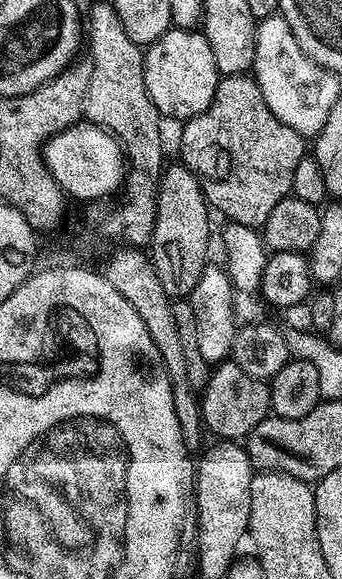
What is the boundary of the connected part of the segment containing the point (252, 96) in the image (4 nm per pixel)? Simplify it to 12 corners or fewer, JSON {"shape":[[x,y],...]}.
{"shape":[[252,75],[184,121],[210,209],[264,229],[307,140]]}

